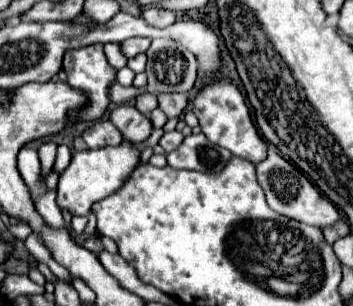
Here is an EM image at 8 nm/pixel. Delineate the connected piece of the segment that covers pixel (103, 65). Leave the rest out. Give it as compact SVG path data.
M90 44L90 46L84 46L84 48L74 48L74 50L68 50L64 54L64 64L62 64L64 72L68 74L68 84L74 86L74 88L80 88L86 92L90 104L78 112L72 112L70 118L72 122L70 124L76 124L76 122L90 122L90 120L96 120L104 114L106 106L110 104L110 86L114 84L116 80L116 68L112 68L104 56L104 50L102 50L102 44Z

